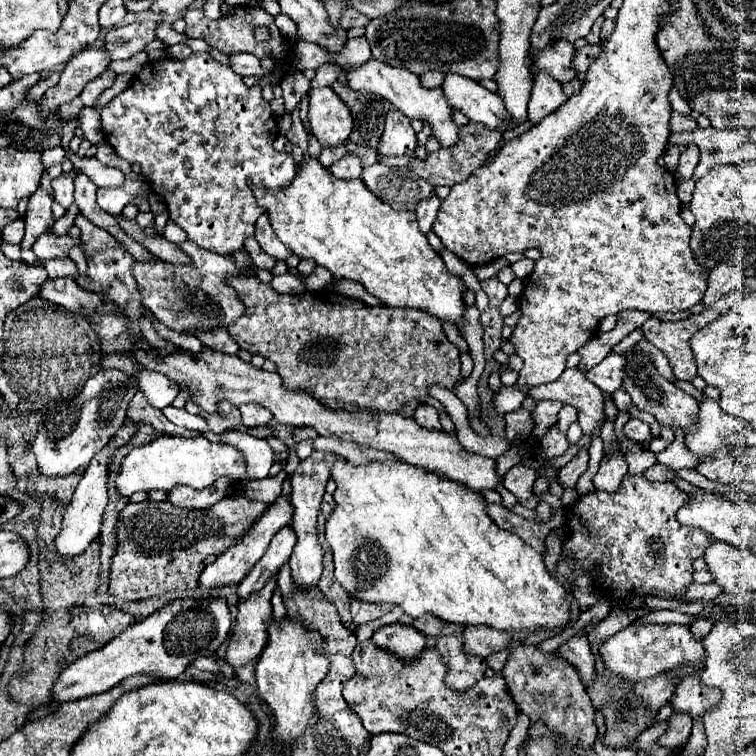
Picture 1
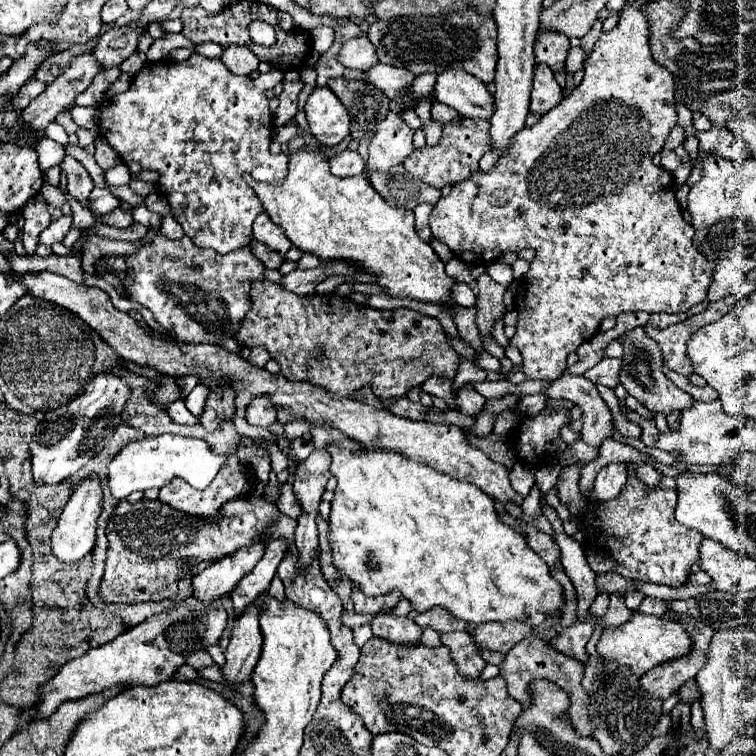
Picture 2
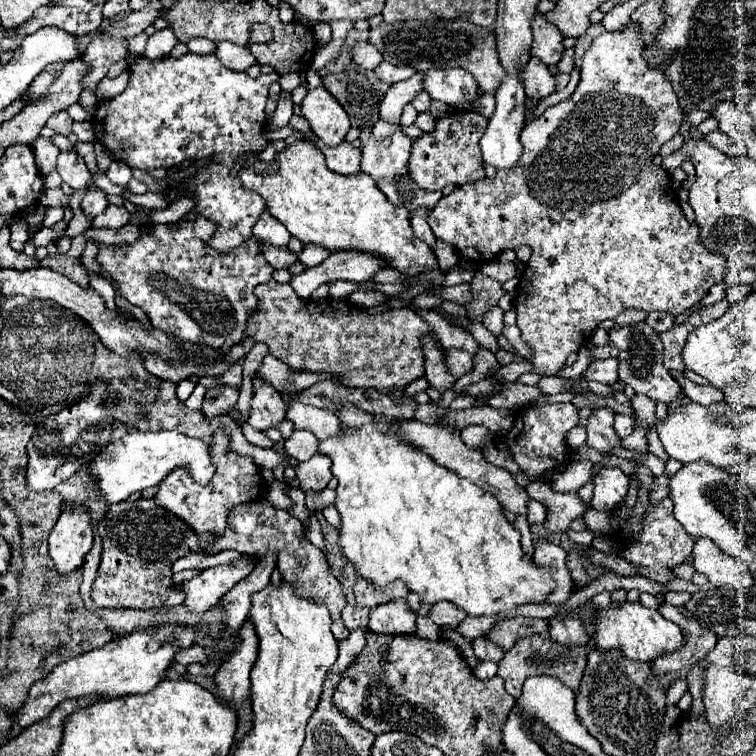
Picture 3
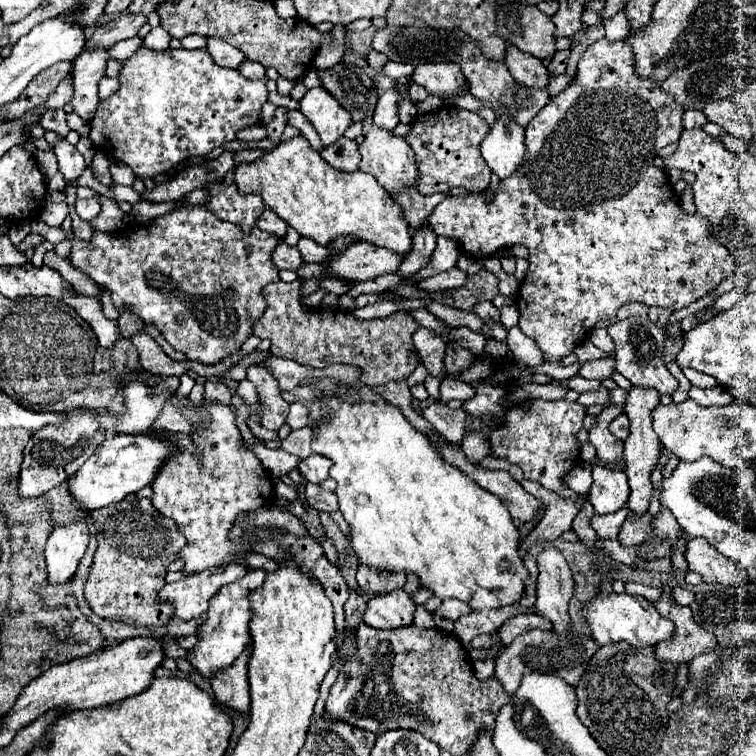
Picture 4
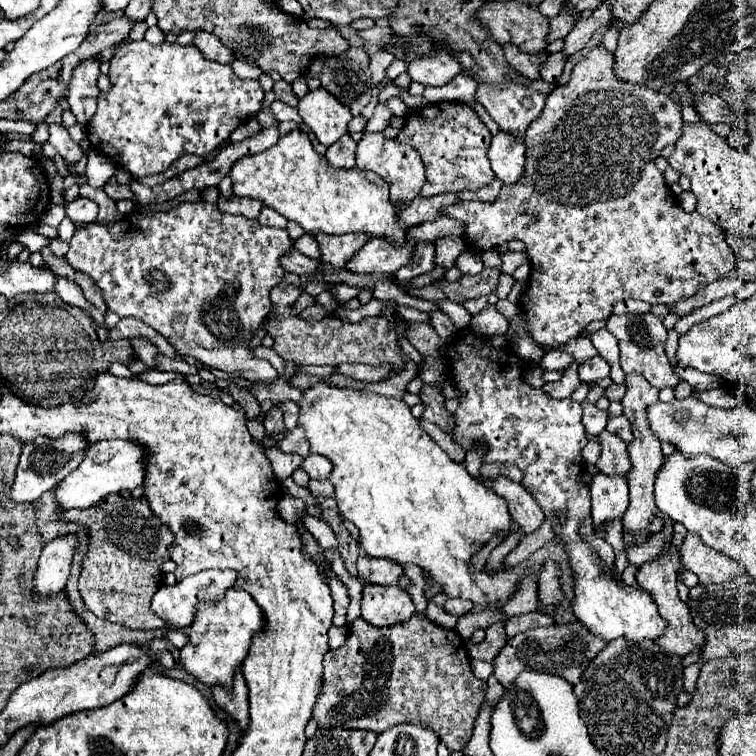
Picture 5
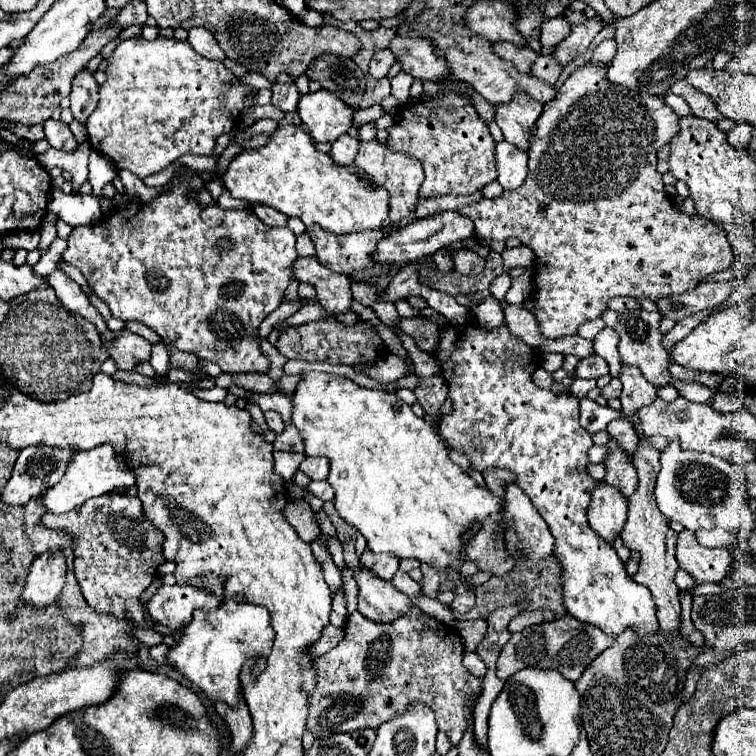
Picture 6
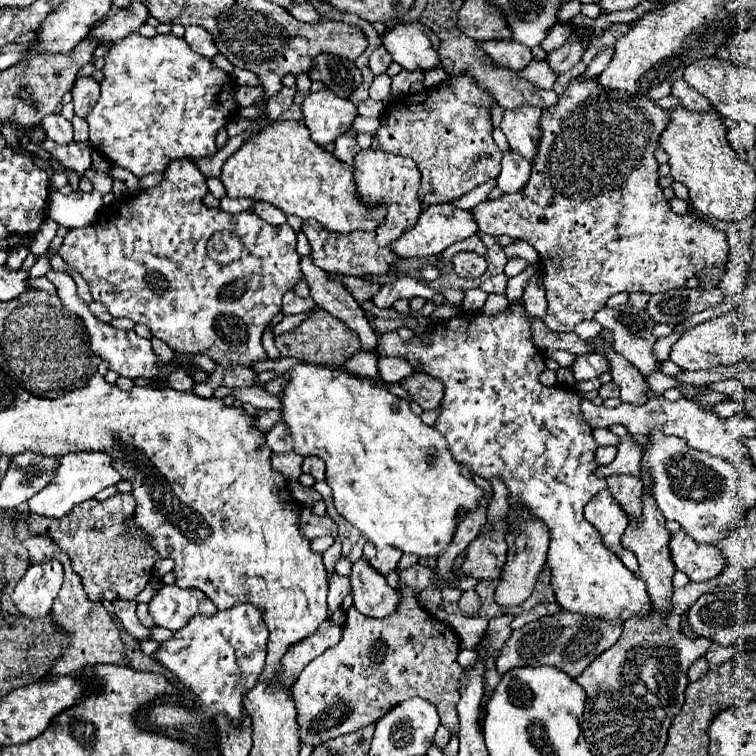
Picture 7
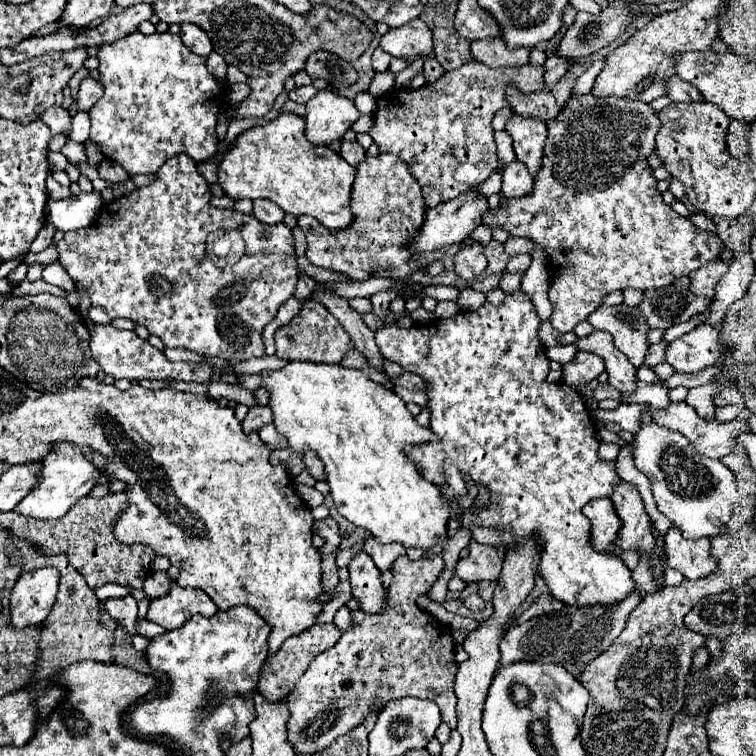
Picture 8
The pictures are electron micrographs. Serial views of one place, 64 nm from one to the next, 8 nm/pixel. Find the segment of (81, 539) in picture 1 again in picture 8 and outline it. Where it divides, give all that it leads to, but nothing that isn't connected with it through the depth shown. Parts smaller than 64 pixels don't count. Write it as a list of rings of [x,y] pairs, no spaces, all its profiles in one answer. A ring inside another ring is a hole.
[[[52,566],[24,572],[10,596],[10,624],[16,630],[42,624],[54,604],[58,582],[60,572]]]

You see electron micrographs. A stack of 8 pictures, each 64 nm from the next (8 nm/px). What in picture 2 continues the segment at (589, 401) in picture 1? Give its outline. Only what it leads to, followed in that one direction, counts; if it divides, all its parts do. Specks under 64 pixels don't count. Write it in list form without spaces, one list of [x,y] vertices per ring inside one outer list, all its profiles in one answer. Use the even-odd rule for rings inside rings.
[[[562,374],[550,382],[542,394],[546,398],[564,398],[582,408],[582,440],[590,446],[600,446],[604,438],[612,436],[612,414],[600,398],[598,388],[584,376]]]

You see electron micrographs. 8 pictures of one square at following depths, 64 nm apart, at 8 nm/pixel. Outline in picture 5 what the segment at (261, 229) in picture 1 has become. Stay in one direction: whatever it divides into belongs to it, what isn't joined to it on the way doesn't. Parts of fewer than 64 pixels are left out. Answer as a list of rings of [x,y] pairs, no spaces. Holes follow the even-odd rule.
[[[268,206],[262,208],[262,212],[258,216],[258,222],[262,226],[272,226],[272,228],[286,228],[286,224],[288,224],[288,220],[284,216],[280,216],[276,210],[272,210]]]

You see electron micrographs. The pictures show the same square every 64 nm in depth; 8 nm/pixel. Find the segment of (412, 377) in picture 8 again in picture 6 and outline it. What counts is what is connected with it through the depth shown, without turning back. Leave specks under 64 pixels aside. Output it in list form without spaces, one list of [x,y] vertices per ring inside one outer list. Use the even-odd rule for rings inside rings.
[[[440,376],[422,378],[418,388],[414,390],[418,396],[418,402],[424,406],[426,414],[432,418],[432,422],[440,422],[440,408],[448,396],[448,386]]]

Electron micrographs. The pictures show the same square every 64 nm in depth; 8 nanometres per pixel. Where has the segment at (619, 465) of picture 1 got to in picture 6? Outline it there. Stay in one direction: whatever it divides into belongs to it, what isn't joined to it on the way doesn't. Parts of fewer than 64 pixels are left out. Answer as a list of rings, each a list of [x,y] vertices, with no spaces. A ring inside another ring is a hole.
[[[600,482],[592,492],[592,504],[588,508],[590,528],[596,530],[596,534],[600,534],[600,538],[604,538],[608,544],[612,544],[626,522],[626,510],[628,500],[624,494],[620,494],[616,486]]]

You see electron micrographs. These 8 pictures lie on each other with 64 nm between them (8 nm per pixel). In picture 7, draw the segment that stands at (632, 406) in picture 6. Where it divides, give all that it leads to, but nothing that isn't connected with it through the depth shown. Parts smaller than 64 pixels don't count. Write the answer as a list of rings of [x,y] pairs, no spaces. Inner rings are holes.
[[[604,346],[604,356],[610,362],[610,374],[612,374],[612,382],[618,384],[620,388],[620,400],[628,402],[628,404],[644,404],[648,402],[648,384],[644,380],[644,376],[636,370],[636,366],[628,364],[620,354],[616,354],[616,350],[612,350],[610,346]]]

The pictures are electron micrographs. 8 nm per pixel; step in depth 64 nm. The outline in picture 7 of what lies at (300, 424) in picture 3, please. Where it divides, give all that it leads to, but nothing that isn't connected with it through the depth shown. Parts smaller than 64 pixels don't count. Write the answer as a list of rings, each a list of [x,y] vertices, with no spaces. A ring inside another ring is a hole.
[[[250,386],[250,388],[216,388],[214,398],[224,398],[224,396],[234,396],[240,402],[250,402],[252,406],[260,410],[278,410],[280,412],[280,396],[268,394],[262,386]]]

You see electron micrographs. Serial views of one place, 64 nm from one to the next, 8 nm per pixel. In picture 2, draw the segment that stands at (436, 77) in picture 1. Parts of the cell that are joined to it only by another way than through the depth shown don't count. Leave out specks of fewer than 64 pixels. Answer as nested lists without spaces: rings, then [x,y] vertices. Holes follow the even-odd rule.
[[[420,74],[420,76],[416,76],[414,78],[414,82],[412,82],[412,94],[414,96],[428,96],[428,94],[432,94],[432,90],[434,90],[434,84],[436,84],[436,76],[438,74]]]

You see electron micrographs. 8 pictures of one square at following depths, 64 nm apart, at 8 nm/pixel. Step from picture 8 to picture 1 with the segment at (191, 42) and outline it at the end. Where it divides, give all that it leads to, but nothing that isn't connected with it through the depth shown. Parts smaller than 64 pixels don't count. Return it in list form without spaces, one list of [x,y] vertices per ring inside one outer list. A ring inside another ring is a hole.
[[[240,52],[240,54],[230,54],[230,68],[240,74],[240,76],[258,76],[258,78],[268,78],[268,76],[274,76],[276,74],[276,68],[272,70],[266,70],[260,66],[260,60],[252,54],[246,54],[246,52]]]

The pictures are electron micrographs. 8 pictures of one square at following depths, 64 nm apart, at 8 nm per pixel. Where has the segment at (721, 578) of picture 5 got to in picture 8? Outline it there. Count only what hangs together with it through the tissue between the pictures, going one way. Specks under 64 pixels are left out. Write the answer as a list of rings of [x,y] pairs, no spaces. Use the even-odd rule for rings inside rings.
[[[670,528],[664,536],[666,544],[666,564],[674,570],[680,570],[688,580],[704,578],[716,572],[716,560],[710,554],[710,540],[688,540],[680,534],[680,528]]]

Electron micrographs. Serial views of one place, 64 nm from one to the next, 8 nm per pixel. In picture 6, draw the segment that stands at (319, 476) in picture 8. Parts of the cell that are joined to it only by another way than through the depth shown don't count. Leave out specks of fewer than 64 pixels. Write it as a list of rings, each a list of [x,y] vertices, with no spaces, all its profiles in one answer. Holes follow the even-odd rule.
[[[308,456],[302,464],[300,464],[300,470],[304,474],[310,476],[310,480],[326,480],[328,476],[328,470],[330,470],[330,464],[328,464],[328,458],[322,458],[322,456]]]

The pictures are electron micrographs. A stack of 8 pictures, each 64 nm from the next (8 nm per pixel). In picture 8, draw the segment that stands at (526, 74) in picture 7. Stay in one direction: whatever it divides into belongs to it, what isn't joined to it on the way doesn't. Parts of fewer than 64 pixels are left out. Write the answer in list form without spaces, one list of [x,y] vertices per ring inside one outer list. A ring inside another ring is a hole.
[[[466,62],[460,70],[446,72],[436,84],[420,88],[416,94],[396,92],[398,110],[394,110],[394,94],[378,100],[374,114],[372,140],[380,152],[390,152],[402,158],[416,180],[422,184],[422,196],[428,208],[448,202],[478,184],[498,170],[498,154],[492,130],[494,114],[508,106],[504,86],[516,84],[524,92],[544,90],[544,66],[526,64],[520,68],[488,68],[480,62]],[[416,96],[414,102],[408,102]],[[434,100],[436,102],[426,102]]]

